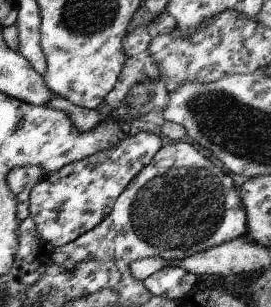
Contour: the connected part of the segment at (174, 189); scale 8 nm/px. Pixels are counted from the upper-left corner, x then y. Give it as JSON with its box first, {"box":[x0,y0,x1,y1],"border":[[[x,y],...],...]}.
{"box":[49,141,246,272],"border":[[[186,141],[164,142],[162,147],[127,184],[118,195],[110,213],[98,225],[85,231],[67,244],[52,248],[49,259],[70,272],[79,263],[96,260],[124,260],[130,262],[162,256],[165,260],[179,260],[187,255],[204,251],[207,247],[243,237],[246,231],[243,210],[232,179],[201,155]]]}

